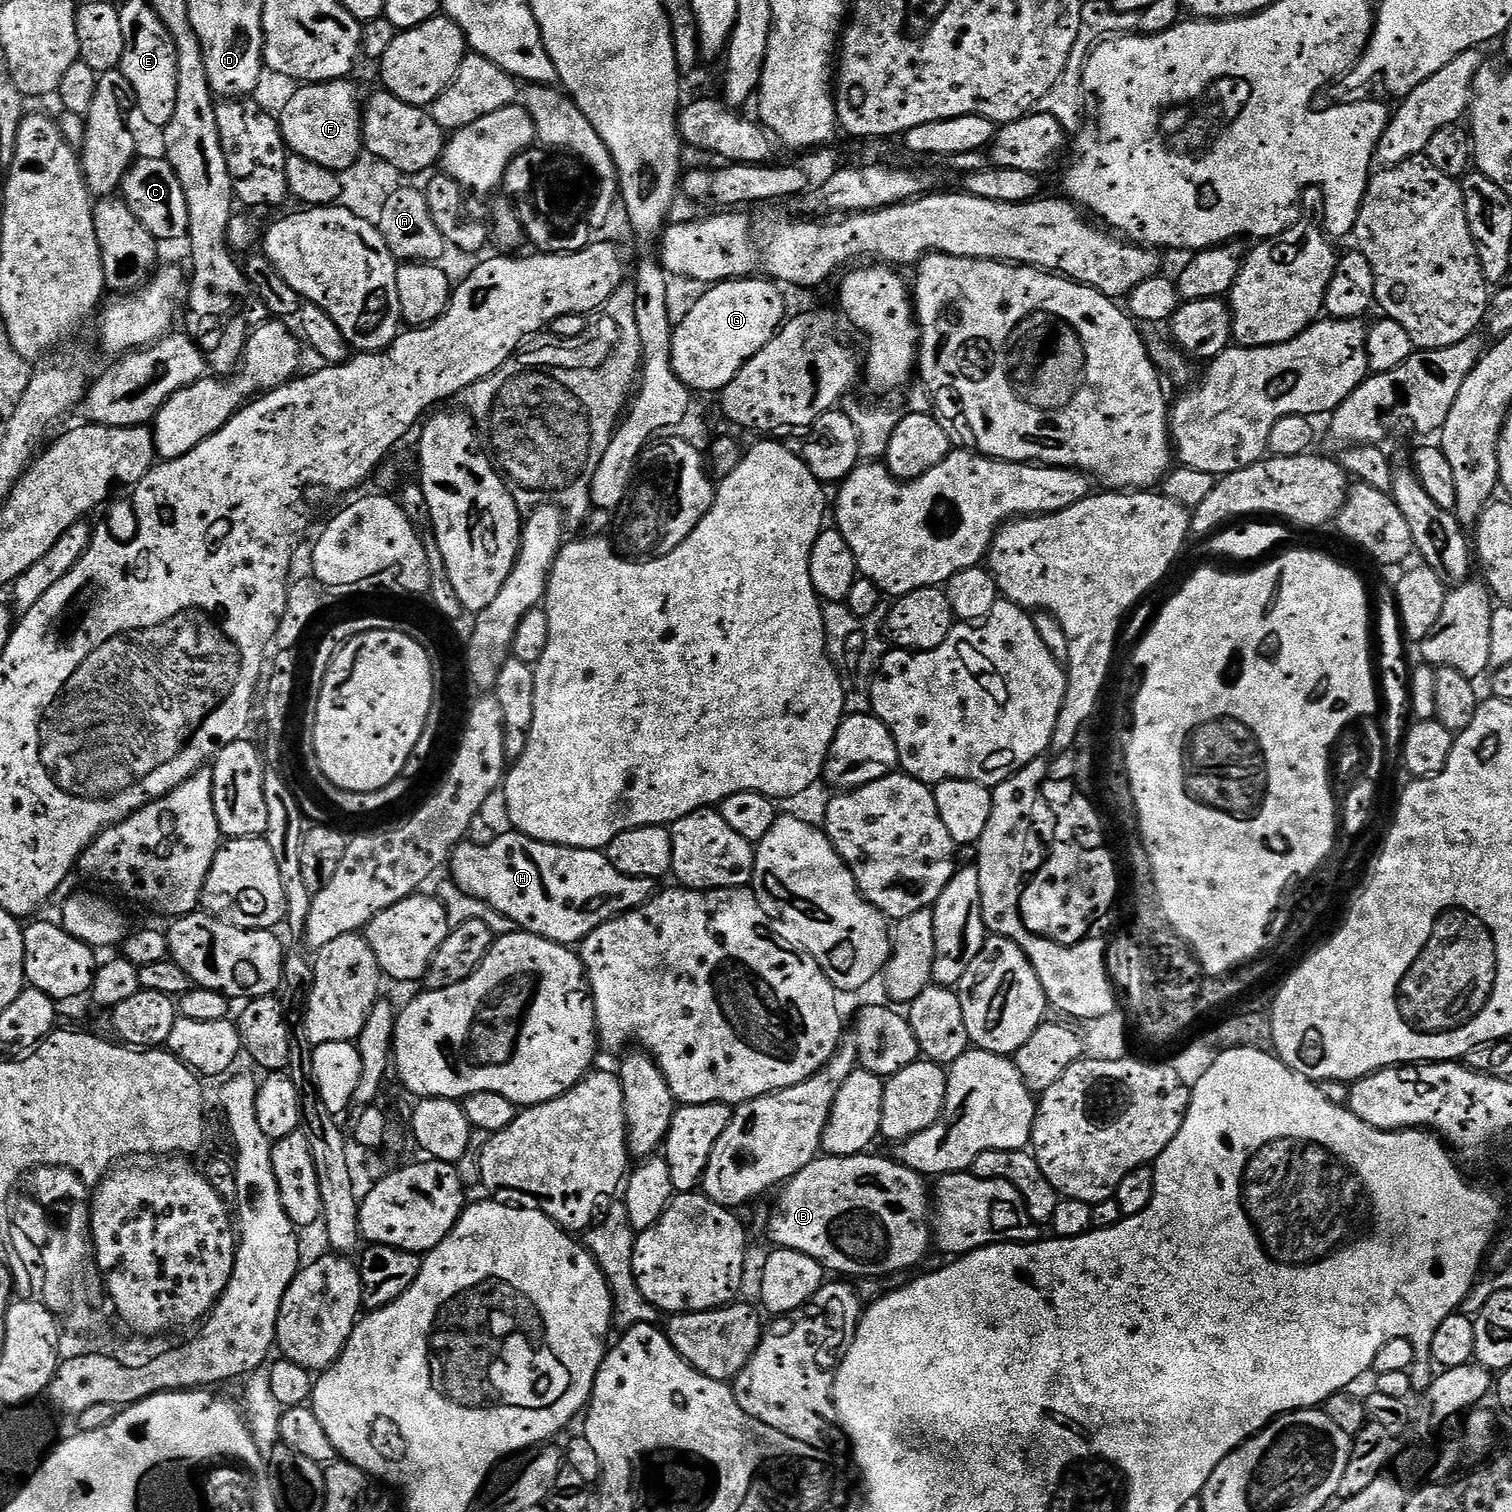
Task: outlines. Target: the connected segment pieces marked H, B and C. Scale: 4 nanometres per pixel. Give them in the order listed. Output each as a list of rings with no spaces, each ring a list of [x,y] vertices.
[[[515,830],[507,831],[485,844],[457,844],[450,857],[450,878],[468,896],[486,902],[491,908],[498,910],[498,914],[513,920],[519,931],[541,936],[555,944],[576,946],[595,928],[615,916],[642,906],[657,891],[657,881],[630,878],[614,870],[603,851],[547,844]]]
[[[827,1154],[821,1155],[819,1158],[814,1159],[810,1162],[810,1166],[806,1166],[802,1170],[798,1170],[798,1174],[794,1174],[791,1180],[787,1181],[783,1185],[782,1191],[779,1193],[780,1201],[776,1204],[776,1209],[772,1212],[772,1217],[768,1220],[768,1232],[772,1235],[773,1245],[776,1248],[789,1248],[790,1250],[798,1250],[802,1254],[806,1254],[810,1258],[814,1258],[819,1264],[822,1265],[829,1273],[832,1272],[841,1272],[841,1277],[844,1278],[852,1278],[848,1276],[892,1276],[895,1272],[904,1272],[907,1268],[912,1268],[915,1264],[920,1264],[924,1260],[924,1255],[928,1252],[928,1247],[931,1249],[934,1244],[934,1228],[930,1223],[930,1188],[926,1185],[925,1177],[921,1176],[920,1173],[915,1172],[914,1170],[910,1170],[906,1166],[902,1166],[901,1164],[896,1163],[895,1159],[889,1158],[888,1160],[884,1156],[872,1156],[873,1154],[861,1154],[859,1156],[830,1156]]]
[[[157,156],[133,160],[131,168],[124,175],[122,199],[130,206],[134,218],[138,218],[138,222],[142,222],[146,230],[150,230],[157,242],[183,241],[188,234],[186,194],[182,194],[182,182],[178,182],[178,174],[174,174],[167,159]]]

